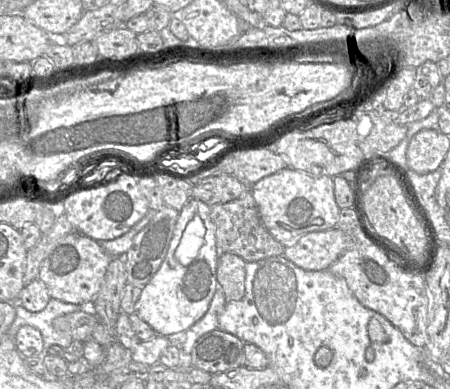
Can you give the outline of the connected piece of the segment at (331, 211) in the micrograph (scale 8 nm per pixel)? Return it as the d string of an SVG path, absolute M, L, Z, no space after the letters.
M285 167L259 180L250 187L250 192L262 224L284 248L293 246L309 232L335 228L339 219L333 177L329 175L312 176Z

